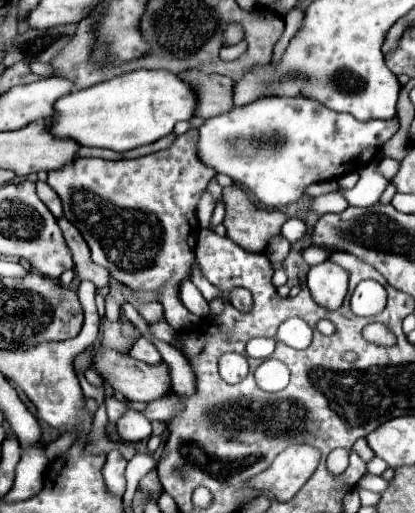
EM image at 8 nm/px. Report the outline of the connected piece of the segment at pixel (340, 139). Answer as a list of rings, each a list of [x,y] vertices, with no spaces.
[[[272,96],[256,100],[246,108],[234,108],[230,112],[208,118],[198,130],[196,152],[206,166],[230,176],[236,184],[244,186],[262,208],[276,210],[298,202],[310,184],[334,180],[338,176],[344,176],[370,164],[376,158],[382,144],[390,140],[396,132],[398,118],[360,122],[350,114],[330,112],[316,100]]]

